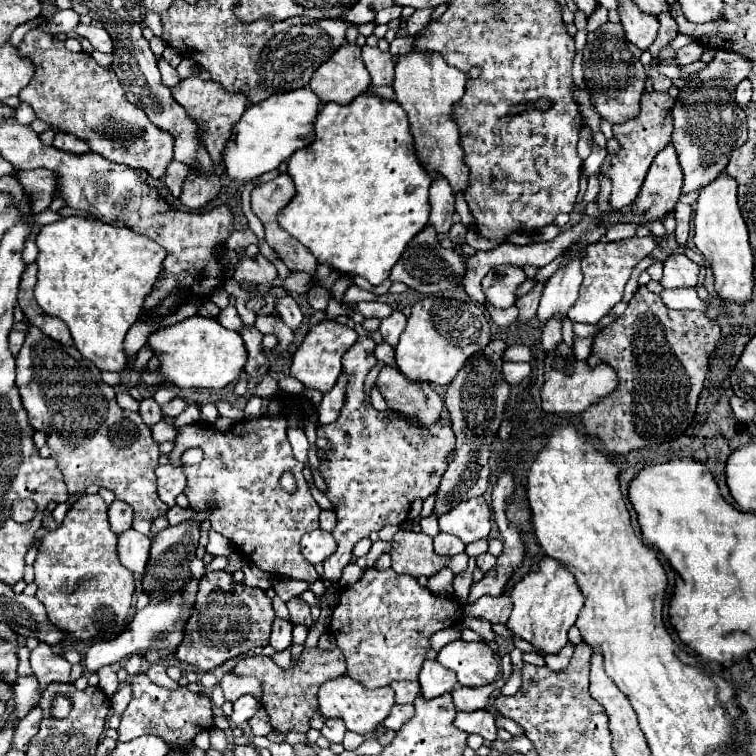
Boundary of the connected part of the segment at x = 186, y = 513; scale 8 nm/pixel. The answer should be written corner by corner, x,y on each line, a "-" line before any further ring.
171,507
169,511
167,511
167,521
169,521
169,525
179,525
179,523
183,523
183,521
187,521
187,519
205,519
205,515
201,515
201,513
197,513
197,511
193,511
193,509
181,509
181,507

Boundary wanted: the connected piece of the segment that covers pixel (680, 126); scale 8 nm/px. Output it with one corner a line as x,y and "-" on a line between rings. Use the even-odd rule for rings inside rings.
719,49
713,61
693,75
691,85
679,89
677,103
673,107
673,147
685,175
683,193
697,191
717,179
717,175
727,167
733,149
739,149
747,141
745,113
735,101
735,87
751,73
751,67
753,63
749,59

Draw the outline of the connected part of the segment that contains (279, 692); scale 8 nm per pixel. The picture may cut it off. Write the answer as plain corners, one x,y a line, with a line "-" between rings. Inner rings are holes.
319,647
305,649
301,655
301,663
293,663
291,669
279,669
269,657
265,655
253,655
243,661
239,661
233,669
235,675
243,677
257,677
263,683
263,705
267,709
269,721
275,731
279,733
291,733
291,731
301,731
307,733
311,729
309,721
317,713
317,689
321,683
329,679
337,679
347,671
345,667
345,657
341,649
325,651

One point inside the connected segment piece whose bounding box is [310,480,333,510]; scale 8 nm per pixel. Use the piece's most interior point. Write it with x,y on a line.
321,499

